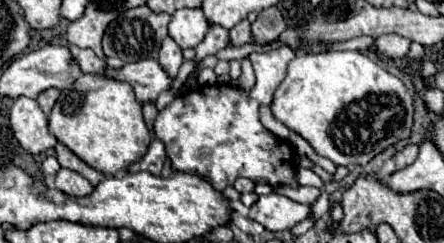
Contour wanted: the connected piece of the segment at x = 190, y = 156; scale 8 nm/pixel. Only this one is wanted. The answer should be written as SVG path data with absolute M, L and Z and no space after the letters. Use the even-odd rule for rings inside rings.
M286 45L268 53L250 53L248 59L256 73L252 89L206 85L186 91L166 105L154 121L154 135L166 143L172 169L198 175L218 191L224 191L238 177L246 177L254 183L298 187L292 147L268 131L258 115L260 105L272 103L274 91L286 77L286 65L294 57L296 51Z

